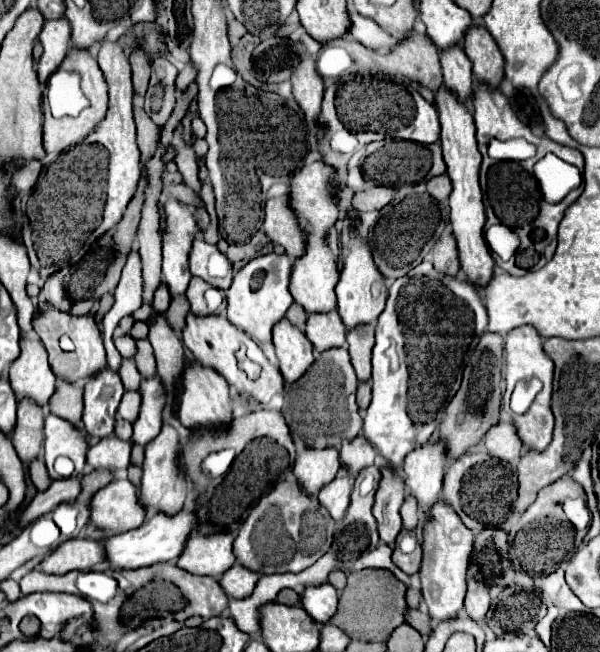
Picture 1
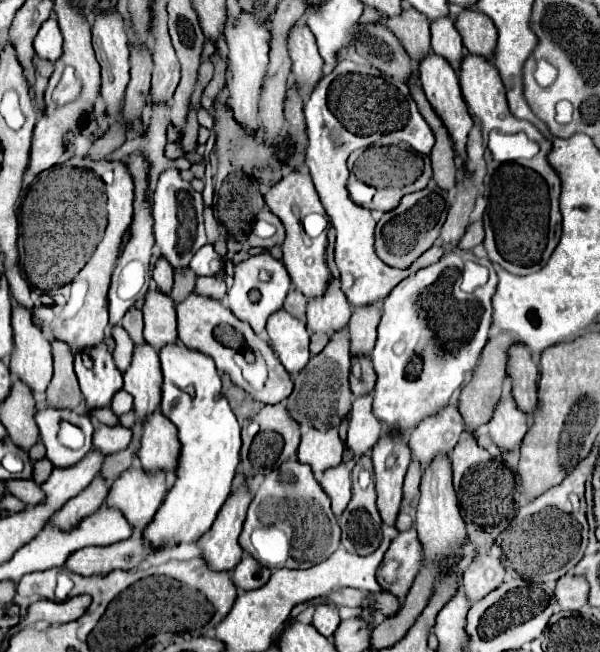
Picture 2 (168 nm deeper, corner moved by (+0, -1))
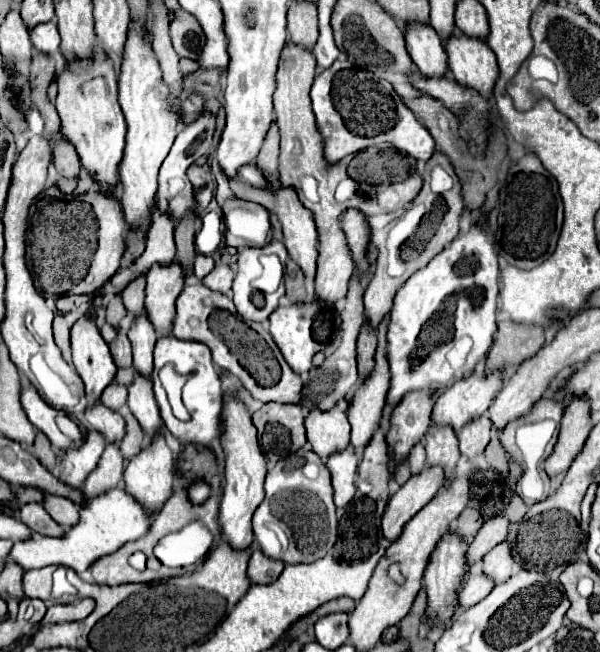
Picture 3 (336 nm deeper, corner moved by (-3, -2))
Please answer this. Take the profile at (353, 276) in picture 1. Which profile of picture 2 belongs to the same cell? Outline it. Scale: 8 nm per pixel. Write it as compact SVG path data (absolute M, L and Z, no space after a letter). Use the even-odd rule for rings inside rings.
M348 59L338 61L338 65L334 67L332 73L324 75L318 85L314 87L308 103L304 105L304 115L306 115L306 123L308 123L308 149L306 149L306 167L310 171L310 177L314 181L314 187L320 195L320 201L326 209L328 221L330 225L336 229L336 265L340 271L340 283L342 283L342 291L346 293L348 301L352 307L364 307L376 301L384 301L384 297L388 297L388 293L404 279L410 275L410 271L402 271L402 269L392 269L388 265L384 265L378 255L374 253L374 227L376 221L372 219L370 211L356 205L354 201L350 201L348 189L346 189L346 181L348 181L348 167L346 167L346 159L348 155L358 149L358 147L368 147L372 143L376 143L380 139L380 145L388 145L388 137L396 139L396 141L404 141L408 143L414 151L422 153L422 155L430 155L432 147L434 147L434 133L430 131L428 123L424 121L424 117L420 115L410 89L406 87L406 83L382 75L378 69L368 67L368 65L356 65Z

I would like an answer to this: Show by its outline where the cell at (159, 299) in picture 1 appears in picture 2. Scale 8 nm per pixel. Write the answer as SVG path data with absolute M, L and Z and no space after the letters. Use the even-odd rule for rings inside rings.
M160 257L154 263L152 277L154 277L154 281L156 281L156 285L158 285L158 289L162 293L170 293L172 291L172 273L174 273L174 269L170 267L170 263L166 263L166 259Z

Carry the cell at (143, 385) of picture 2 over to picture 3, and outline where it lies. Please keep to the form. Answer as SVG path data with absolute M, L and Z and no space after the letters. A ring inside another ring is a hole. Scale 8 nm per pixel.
M145 314L135 320L135 324L127 332L127 336L133 344L133 370L139 376L149 378L153 372L153 348L155 348L157 336Z

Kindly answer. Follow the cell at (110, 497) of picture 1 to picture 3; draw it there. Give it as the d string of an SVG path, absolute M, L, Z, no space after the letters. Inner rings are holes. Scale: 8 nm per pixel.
M157 436L151 444L145 444L145 448L125 466L123 480L125 490L145 508L145 512L155 514L161 510L161 506L171 496L171 482L173 482L173 456L163 436Z

